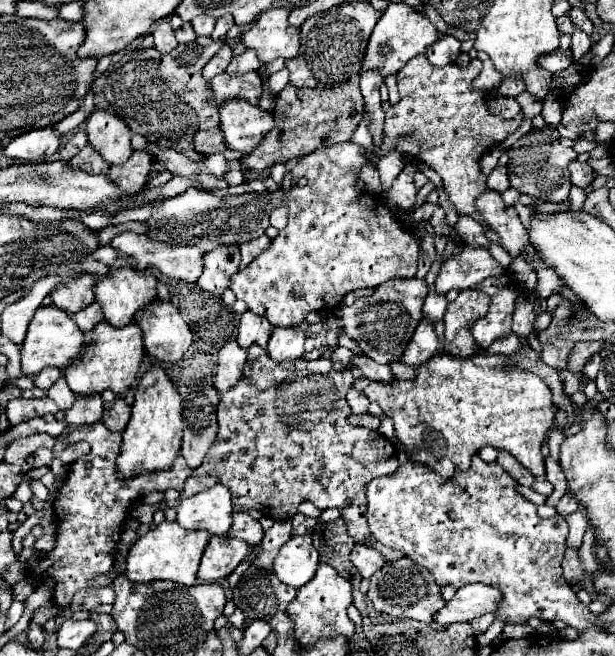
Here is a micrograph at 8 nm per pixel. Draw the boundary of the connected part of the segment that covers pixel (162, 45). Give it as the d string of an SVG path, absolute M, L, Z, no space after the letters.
M160 20L156 24L152 36L154 36L154 48L160 54L168 54L168 52L172 52L178 46L178 42L174 38L174 30L172 30L172 26L170 26L168 20Z

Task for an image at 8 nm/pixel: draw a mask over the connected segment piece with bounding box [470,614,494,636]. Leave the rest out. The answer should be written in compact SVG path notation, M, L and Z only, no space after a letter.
M486 614L486 616L480 616L478 620L472 620L470 624L472 624L472 628L474 628L474 634L476 636L480 636L480 634L484 634L486 630L488 630L488 626L494 622L494 614Z

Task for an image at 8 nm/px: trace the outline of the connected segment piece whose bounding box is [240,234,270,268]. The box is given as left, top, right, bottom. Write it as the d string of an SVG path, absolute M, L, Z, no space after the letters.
M264 234L260 236L258 240L252 240L252 242L246 242L240 246L240 252L242 252L242 262L240 262L240 268L246 268L254 258L258 258L264 250L268 250L270 246L270 238Z

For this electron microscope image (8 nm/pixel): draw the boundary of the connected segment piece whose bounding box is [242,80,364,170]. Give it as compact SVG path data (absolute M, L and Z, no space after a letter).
M358 80L344 82L336 88L294 88L288 84L278 96L276 96L276 110L274 110L274 132L262 140L262 144L242 162L244 166L252 170L266 170L274 164L288 162L290 158L302 158L318 148L340 144L352 138L354 130L358 128L364 114L362 94L358 88Z

